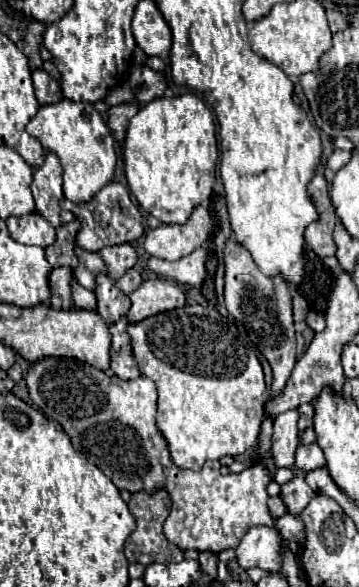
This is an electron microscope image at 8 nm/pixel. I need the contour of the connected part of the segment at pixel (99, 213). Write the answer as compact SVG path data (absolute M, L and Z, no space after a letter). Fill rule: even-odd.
M110 182L106 184L88 204L74 204L70 200L62 200L62 208L68 208L74 212L74 216L80 220L80 232L76 236L76 244L88 252L98 252L104 246L114 246L114 244L124 244L124 242L134 242L142 236L142 214L138 206L130 200L130 192L118 184Z

